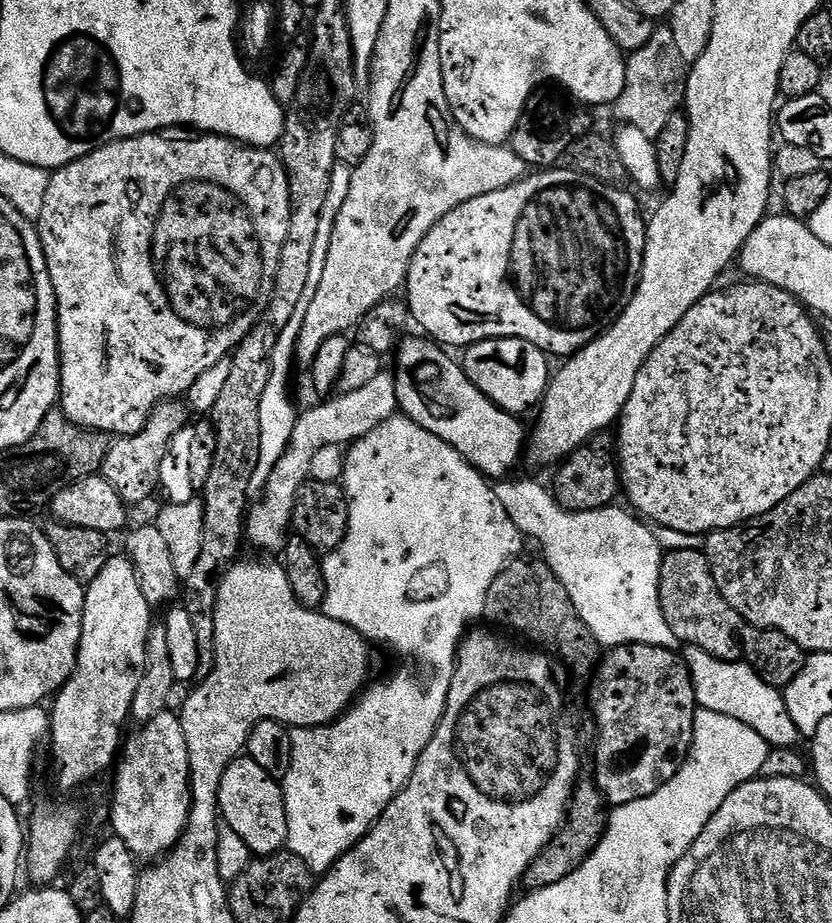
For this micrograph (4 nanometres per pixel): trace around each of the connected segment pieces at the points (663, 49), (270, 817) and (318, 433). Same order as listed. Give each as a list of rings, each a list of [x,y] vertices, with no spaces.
[[[667,26],[657,27],[651,40],[627,57],[626,86],[616,100],[614,111],[621,125],[648,126],[651,120],[663,122],[678,108],[678,94],[686,83],[686,65],[674,46],[674,34]]]
[[[247,754],[237,756],[222,774],[218,802],[223,823],[234,830],[237,840],[246,842],[253,857],[272,856],[287,845],[287,814],[281,781],[276,780]]]
[[[381,370],[367,386],[340,392],[316,403],[320,404],[306,409],[297,418],[296,424],[294,420],[288,433],[288,445],[284,447],[282,458],[278,458],[274,470],[270,470],[270,478],[259,493],[260,501],[257,504],[255,501],[246,513],[246,540],[249,545],[253,544],[256,548],[283,549],[292,528],[298,490],[310,479],[310,465],[314,454],[318,454],[322,446],[350,446],[354,441],[370,434],[370,430],[374,430],[382,422],[397,415],[400,403],[396,377],[391,371]]]

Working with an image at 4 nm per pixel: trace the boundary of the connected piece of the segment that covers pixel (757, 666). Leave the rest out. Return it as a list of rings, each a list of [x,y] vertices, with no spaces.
[[[680,548],[660,562],[660,605],[662,614],[681,645],[701,647],[706,654],[728,661],[741,661],[753,668],[771,687],[784,690],[798,677],[806,653],[786,634],[755,628],[722,598],[703,551]]]

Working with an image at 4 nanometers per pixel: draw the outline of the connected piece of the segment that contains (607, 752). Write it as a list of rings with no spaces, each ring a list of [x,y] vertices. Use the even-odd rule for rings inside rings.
[[[619,644],[617,648],[607,649],[603,653],[602,659],[596,665],[590,683],[592,683],[592,716],[596,719],[596,732],[600,735],[596,740],[596,764],[600,767],[600,772],[604,776],[610,775],[612,767],[616,764],[615,803],[617,805],[629,804],[638,798],[646,798],[650,794],[654,794],[659,788],[666,786],[670,782],[670,778],[674,778],[678,774],[678,770],[688,757],[689,750],[692,749],[692,731],[694,730],[694,718],[698,714],[698,705],[691,672],[684,662],[683,655],[677,654],[670,648],[659,648],[649,644]]]

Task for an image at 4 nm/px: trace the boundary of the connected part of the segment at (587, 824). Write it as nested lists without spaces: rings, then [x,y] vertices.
[[[586,780],[577,783],[574,795],[568,802],[568,814],[560,831],[552,837],[552,841],[537,854],[536,860],[524,871],[522,884],[523,887],[528,887],[528,890],[539,890],[546,886],[554,886],[554,882],[562,882],[562,878],[570,878],[570,874],[574,874],[574,870],[578,870],[587,862],[590,854],[598,846],[598,842],[602,842],[604,831],[608,829],[609,809],[604,808],[604,796],[600,793],[599,786],[592,780]]]

